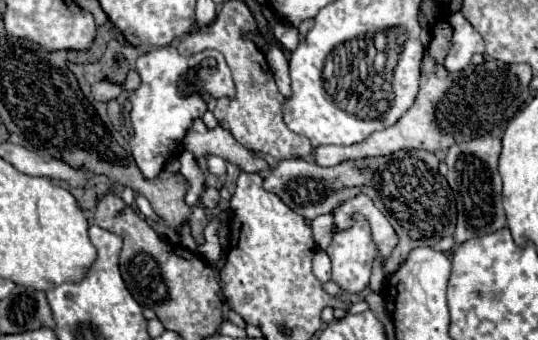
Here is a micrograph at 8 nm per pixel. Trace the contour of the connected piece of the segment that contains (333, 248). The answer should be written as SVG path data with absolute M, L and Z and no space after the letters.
M355 213L355 215L351 215L351 221L353 221L353 225L349 229L333 233L333 239L327 247L327 255L331 257L331 263L333 263L331 281L337 283L345 293L361 293L369 285L373 259L377 257L377 245L371 237L369 221L363 215Z

